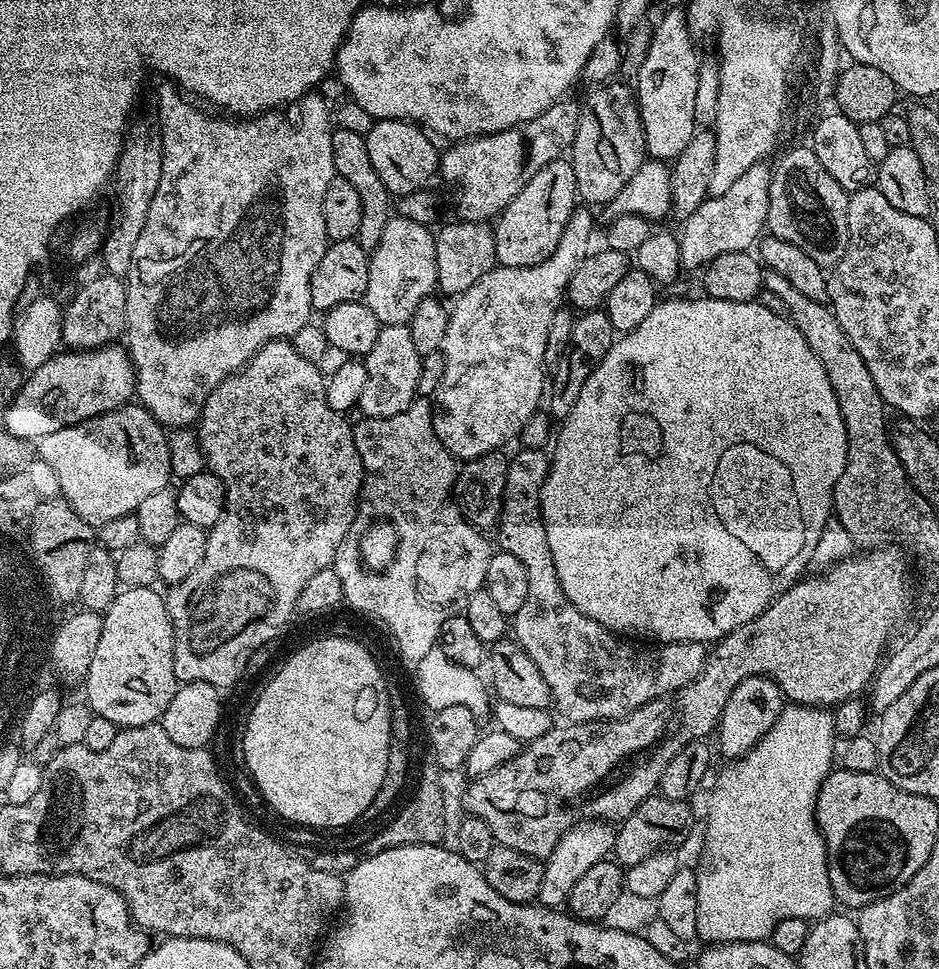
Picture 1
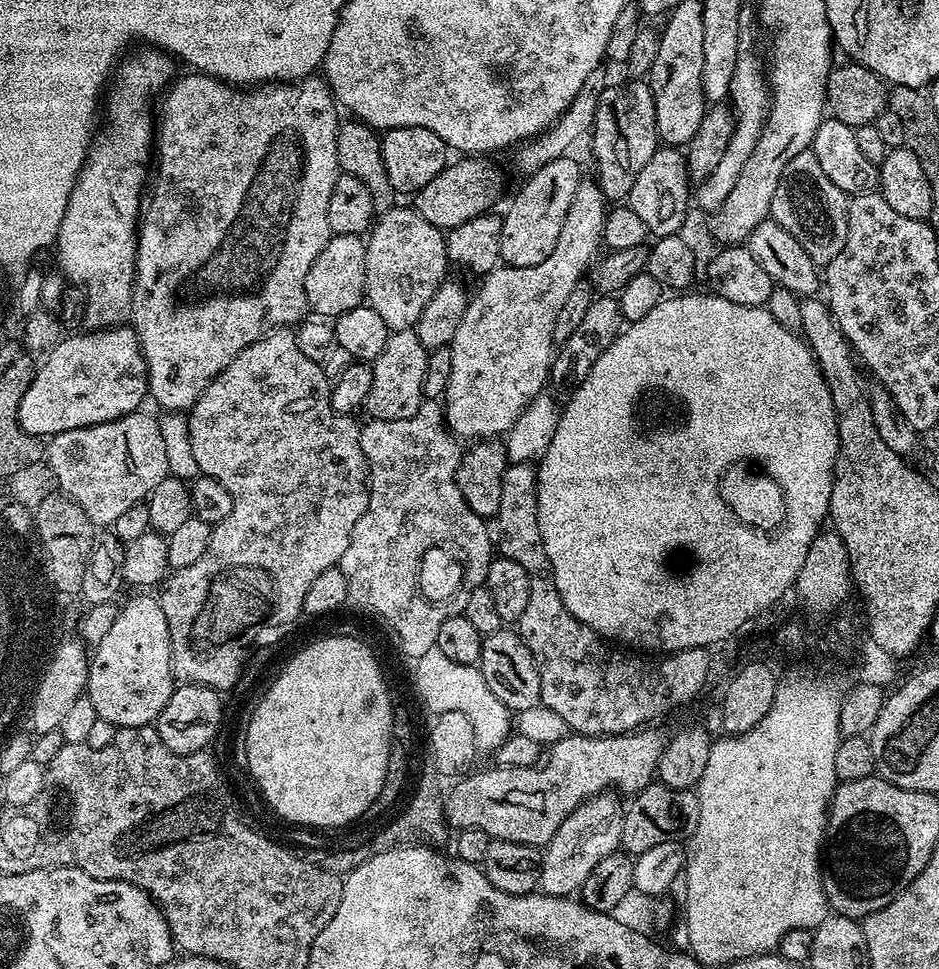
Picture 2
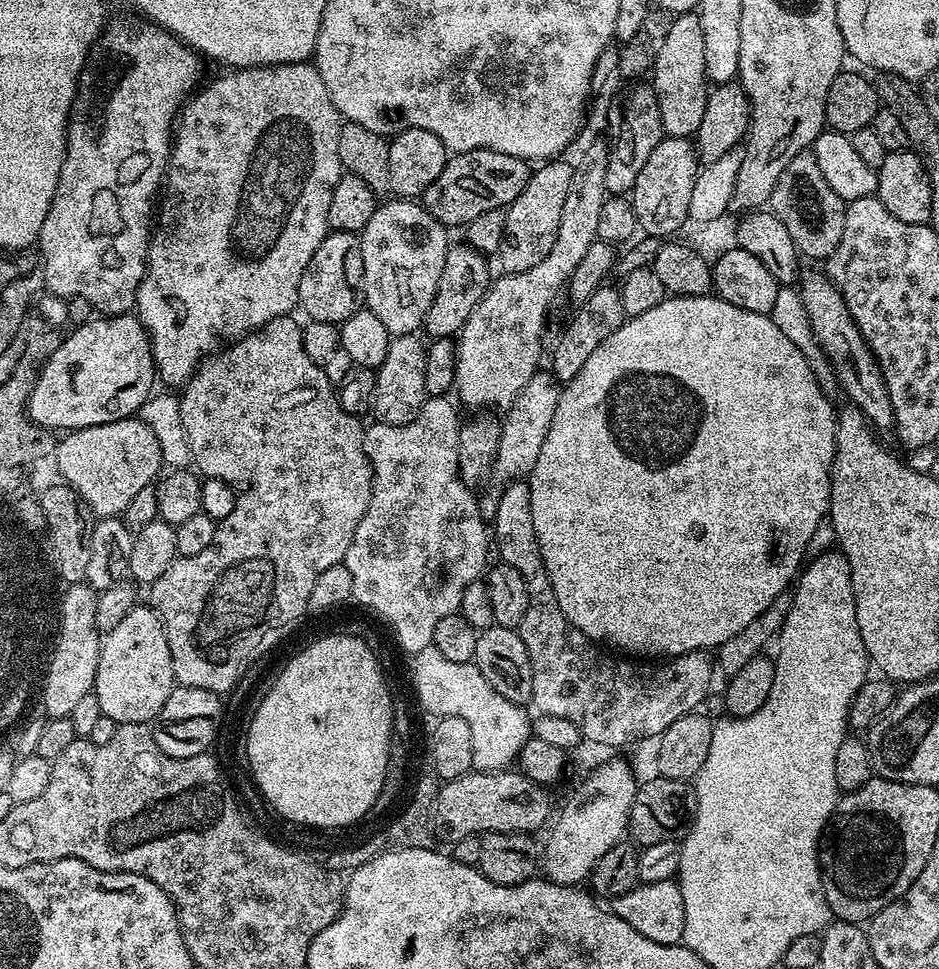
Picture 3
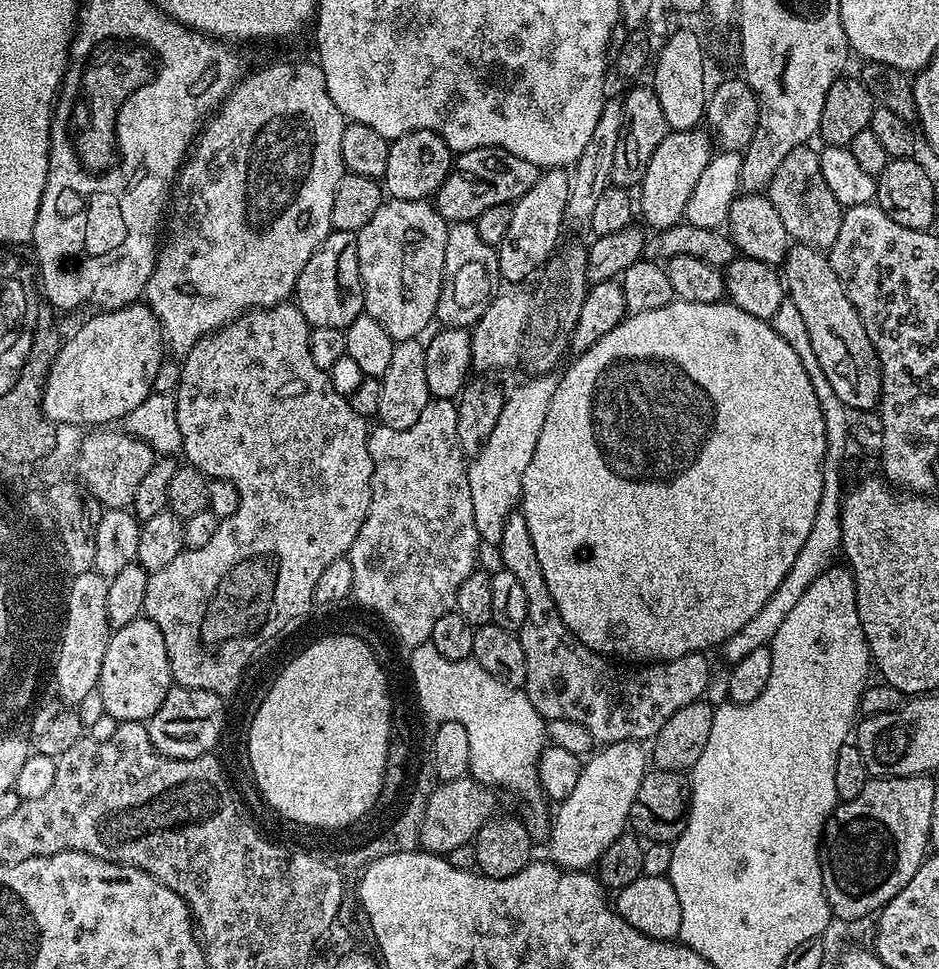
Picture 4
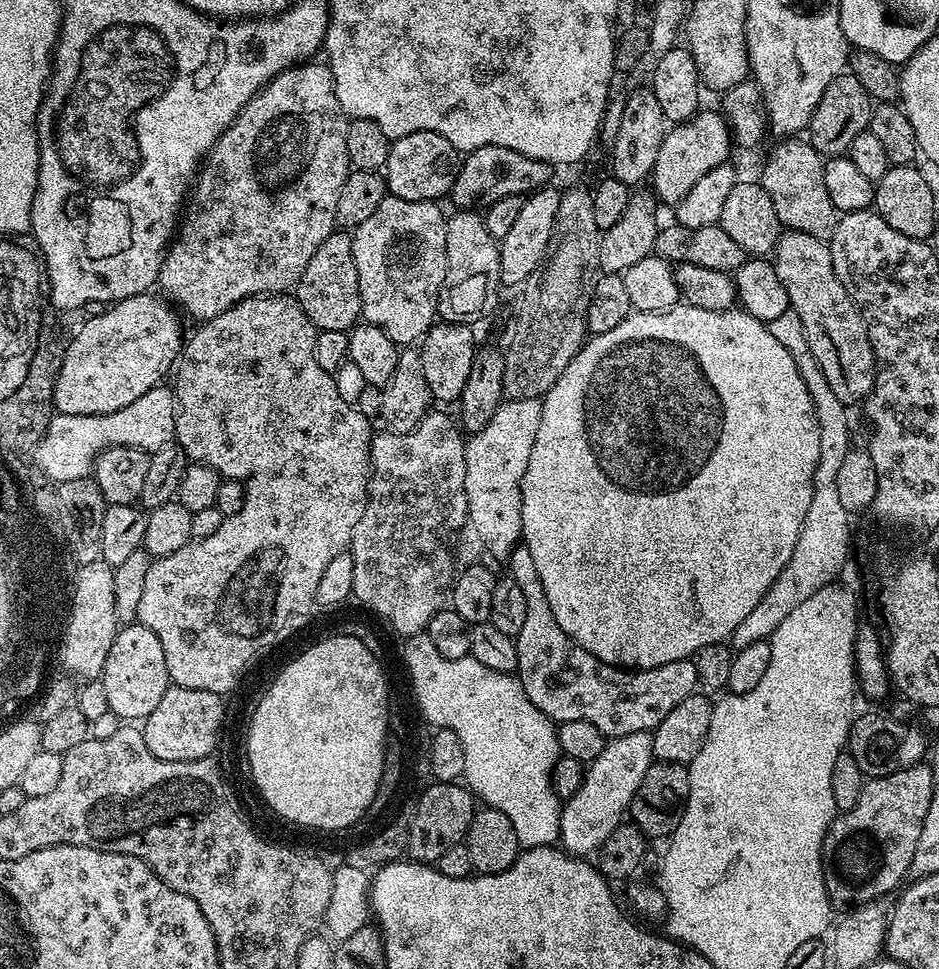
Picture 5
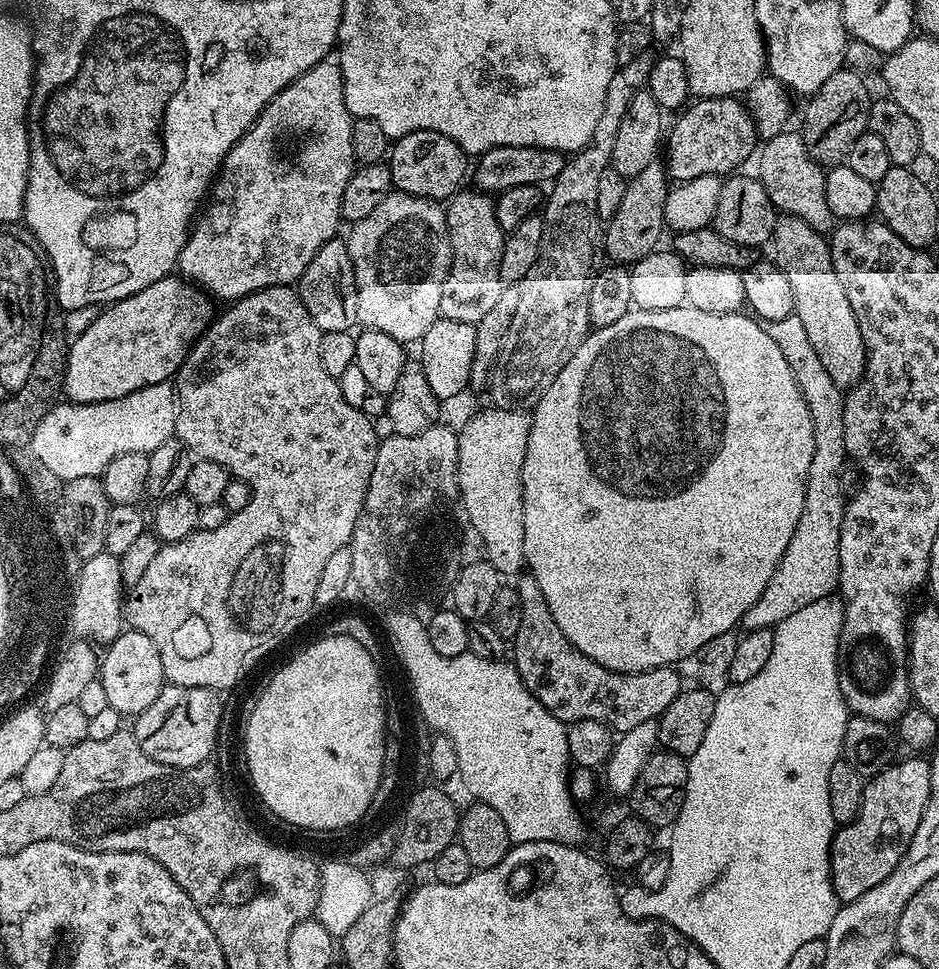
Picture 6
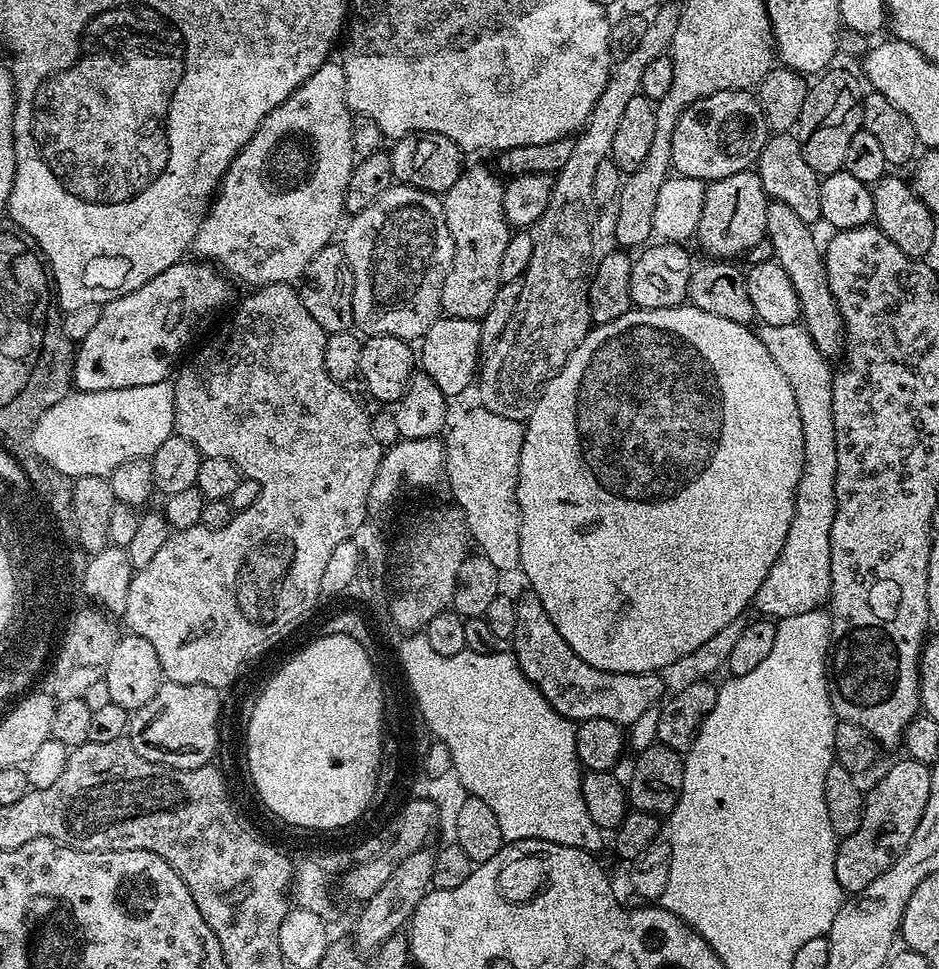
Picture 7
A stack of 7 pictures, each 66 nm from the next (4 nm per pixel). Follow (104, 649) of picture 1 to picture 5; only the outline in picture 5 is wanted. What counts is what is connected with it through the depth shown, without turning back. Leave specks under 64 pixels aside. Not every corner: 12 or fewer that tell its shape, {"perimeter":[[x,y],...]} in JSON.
{"perimeter":[[121,627],[102,679],[109,712],[147,720],[170,687],[158,634]]}

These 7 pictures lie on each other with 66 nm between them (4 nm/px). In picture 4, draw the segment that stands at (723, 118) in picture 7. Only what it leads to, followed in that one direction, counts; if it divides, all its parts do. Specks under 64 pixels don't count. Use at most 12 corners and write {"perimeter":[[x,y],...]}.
{"perimeter":[[700,126],[669,131],[638,185],[649,229],[684,220],[713,155]]}

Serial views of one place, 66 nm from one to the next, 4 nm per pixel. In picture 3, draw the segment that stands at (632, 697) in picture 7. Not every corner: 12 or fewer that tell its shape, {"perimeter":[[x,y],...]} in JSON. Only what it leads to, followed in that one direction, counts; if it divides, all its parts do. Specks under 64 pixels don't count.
{"perimeter":[[527,479],[496,504],[494,548],[526,581],[531,707],[620,748],[713,691],[713,657],[617,658],[562,614]]}

